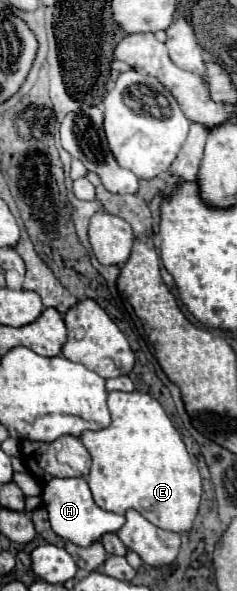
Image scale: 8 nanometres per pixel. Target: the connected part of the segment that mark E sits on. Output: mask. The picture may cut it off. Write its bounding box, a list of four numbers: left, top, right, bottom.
[81,391,201,533]

